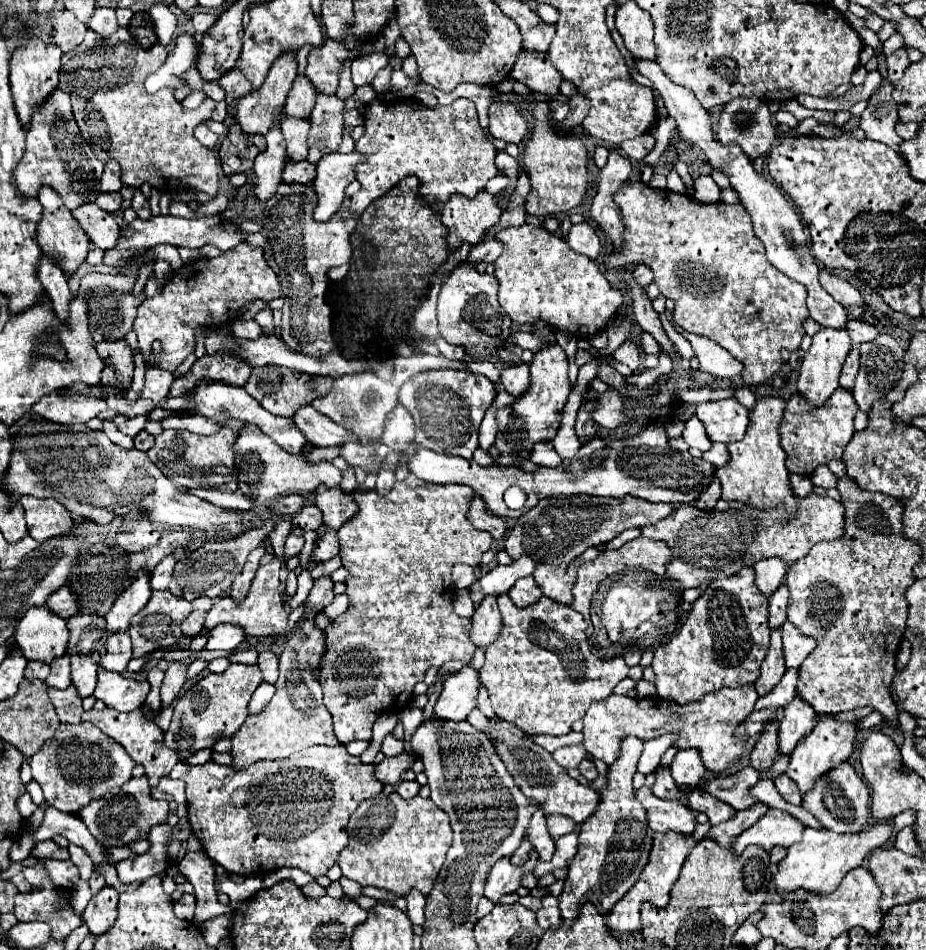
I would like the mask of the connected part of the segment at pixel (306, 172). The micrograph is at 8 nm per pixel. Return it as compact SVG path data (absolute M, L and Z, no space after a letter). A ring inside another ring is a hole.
M309 161L287 163L287 167L283 171L283 183L313 185L313 179L315 179L315 165L309 165Z

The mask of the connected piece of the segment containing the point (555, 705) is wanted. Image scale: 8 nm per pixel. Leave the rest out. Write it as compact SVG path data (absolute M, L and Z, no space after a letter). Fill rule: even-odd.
M509 595L497 597L499 611L503 615L503 629L501 637L489 649L485 649L485 665L479 673L483 685L489 691L489 699L493 705L493 711L499 719L513 723L521 731L533 735L533 733L547 733L547 735L567 735L571 731L571 725L577 719L583 719L589 705L595 701L603 701L611 695L613 687L627 677L629 667L625 665L623 657L613 659L597 659L587 643L587 623L569 605L561 605L555 601L549 601L549 597L541 597L537 605L531 605L529 609L519 609L511 601Z

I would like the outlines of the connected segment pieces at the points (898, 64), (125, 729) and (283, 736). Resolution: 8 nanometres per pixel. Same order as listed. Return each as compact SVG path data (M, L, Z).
M901 47L901 49L897 49L889 59L887 59L887 69L889 69L889 81L895 85L901 77L903 77L903 73L905 73L905 69L909 67L909 57L907 57L907 49L905 47Z
M105 707L103 711L97 711L97 709L91 709L91 711L85 711L83 721L89 721L93 723L95 727L99 727L105 735L113 737L117 743L121 743L125 747L125 751L131 755L131 759L139 765L143 765L145 769L145 775L149 779L149 785L151 787L157 787L159 779L169 775L169 771L175 767L175 763L179 761L179 755L173 753L173 749L169 749L167 745L163 745L163 731L149 719L143 717L141 709L133 711L133 713L119 713L115 709L109 709Z
M321 577L315 581L307 601L303 617L299 619L299 629L289 635L287 643L281 647L279 655L279 681L275 683L277 691L273 699L265 705L265 709L257 715L249 715L239 731L231 739L231 767L235 771L247 769L249 765L269 759L283 759L291 757L299 749L307 749L311 745L341 745L341 741L333 733L333 719L323 705L321 685L315 677L319 669L321 655L325 653L325 633L315 625L315 617L323 611L325 605L333 601L333 581L331 577Z

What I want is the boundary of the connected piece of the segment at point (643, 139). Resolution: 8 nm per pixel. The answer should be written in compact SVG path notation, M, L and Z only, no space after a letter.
M645 133L645 135L641 135L641 137L627 139L627 141L619 143L617 149L623 151L623 153L625 153L627 157L631 157L631 159L643 159L645 155L649 155L649 151L653 149L653 145L655 145L653 135Z

